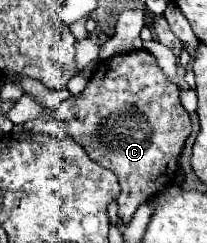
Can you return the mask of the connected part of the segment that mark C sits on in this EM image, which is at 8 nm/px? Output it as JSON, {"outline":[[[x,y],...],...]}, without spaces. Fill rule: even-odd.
{"outline":[[[140,49],[110,57],[80,97],[66,99],[52,113],[40,113],[26,129],[50,137],[68,135],[98,165],[110,169],[120,181],[118,215],[128,223],[140,203],[176,179],[178,159],[190,135],[190,115],[180,105],[178,85],[164,75],[152,53]]]}

